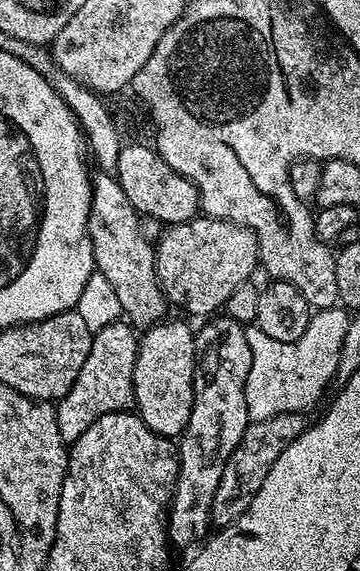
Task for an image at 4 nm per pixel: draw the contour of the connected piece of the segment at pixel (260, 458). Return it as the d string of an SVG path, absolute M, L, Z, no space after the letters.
M296 412L278 414L269 420L260 422L248 421L237 448L233 448L233 452L221 472L221 484L217 484L217 492L213 492L212 527L222 528L234 524L249 508L249 504L253 504L253 496L257 496L261 484L265 484L265 476L269 476L269 468L273 468L277 456L281 456L281 452L285 452L289 443L302 430L307 429L309 422L303 417L302 413Z

